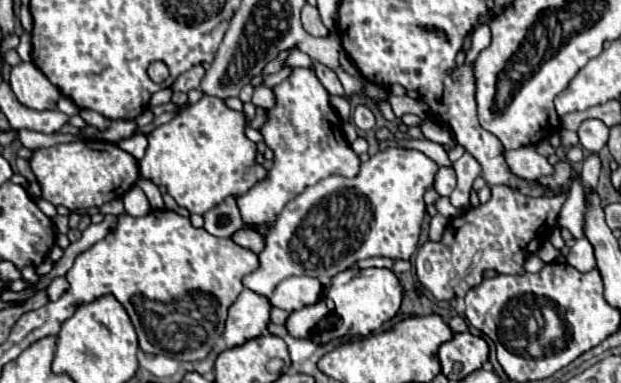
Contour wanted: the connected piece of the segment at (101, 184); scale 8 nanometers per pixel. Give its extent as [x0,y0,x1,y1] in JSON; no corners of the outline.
[30,141,140,209]

